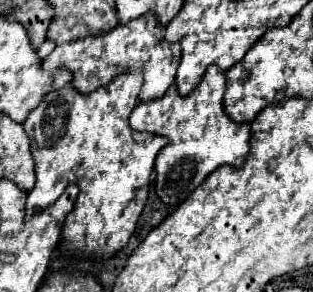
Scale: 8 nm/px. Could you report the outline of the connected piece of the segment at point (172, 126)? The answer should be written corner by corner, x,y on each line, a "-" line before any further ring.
209,65
201,83
189,95
183,97
173,83
161,99
141,101
129,117
129,123
135,131
149,131
169,139
155,159
155,189
157,195
169,205
187,199
193,189
201,185
205,177
219,165
241,167
249,155
251,123
237,123
225,113
225,81
225,71
221,71
217,65

